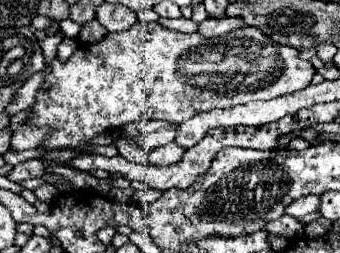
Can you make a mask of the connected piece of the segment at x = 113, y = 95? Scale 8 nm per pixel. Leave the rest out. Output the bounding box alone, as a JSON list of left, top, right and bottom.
[22,23,316,151]

